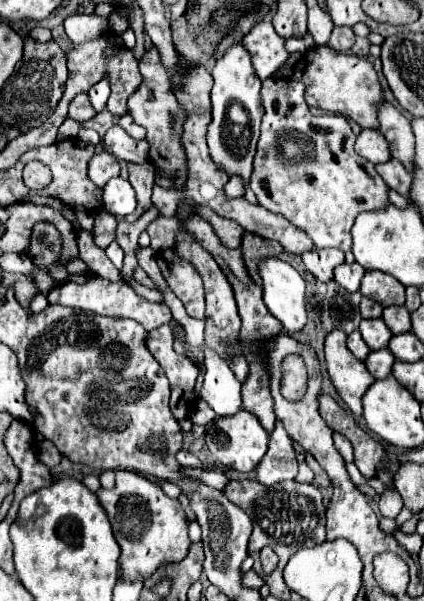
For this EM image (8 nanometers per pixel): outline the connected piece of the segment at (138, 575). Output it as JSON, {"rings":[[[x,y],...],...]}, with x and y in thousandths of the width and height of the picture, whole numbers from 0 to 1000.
{"rings":[[[274,784],[274,810],[269,814],[236,810],[226,824],[236,840],[255,854],[269,894],[288,913],[283,923],[288,960],[340,967],[349,957],[363,953],[373,940],[420,933],[439,923],[448,910],[439,854],[425,844],[420,830],[401,830],[396,824],[387,824],[377,807],[349,800],[344,794],[316,784]]]}

